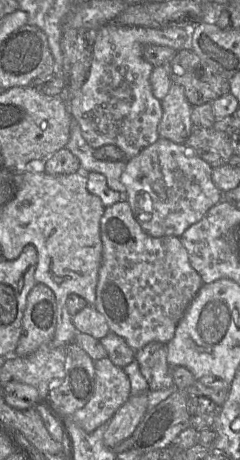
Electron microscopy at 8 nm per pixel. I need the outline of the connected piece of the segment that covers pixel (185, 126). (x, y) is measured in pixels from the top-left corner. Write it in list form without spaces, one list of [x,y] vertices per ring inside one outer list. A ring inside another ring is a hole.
[[[172,83],[167,95],[161,100],[163,115],[158,125],[160,138],[177,144],[187,141],[194,129],[191,120],[193,106],[182,86]]]

